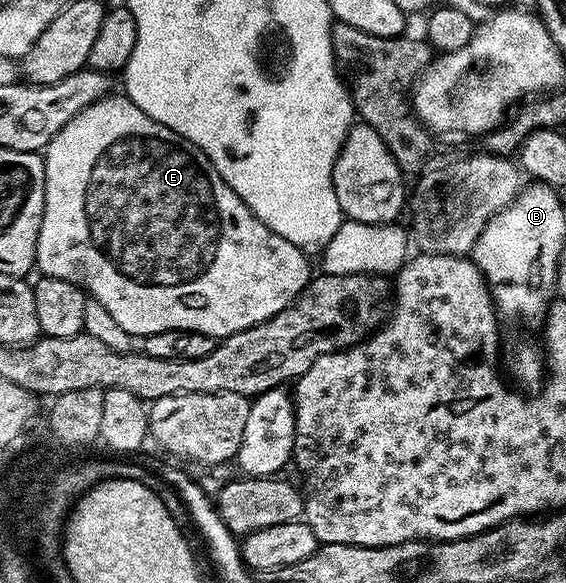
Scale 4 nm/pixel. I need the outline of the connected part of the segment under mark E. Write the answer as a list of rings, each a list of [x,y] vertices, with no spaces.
[[[106,96],[83,108],[79,116],[72,118],[67,125],[59,131],[43,151],[45,159],[45,219],[39,228],[37,241],[36,269],[46,278],[67,280],[71,284],[80,286],[90,299],[98,301],[111,314],[119,327],[132,336],[144,336],[155,332],[171,332],[172,330],[190,330],[203,332],[215,339],[226,338],[235,332],[243,332],[255,324],[265,322],[271,316],[283,312],[307,285],[311,277],[309,271],[310,259],[305,251],[295,244],[283,240],[263,220],[259,220],[235,196],[233,189],[225,183],[215,172],[215,168],[207,160],[207,156],[199,148],[195,148],[183,136],[171,132],[163,124],[151,120],[143,108],[139,108],[124,96]]]

